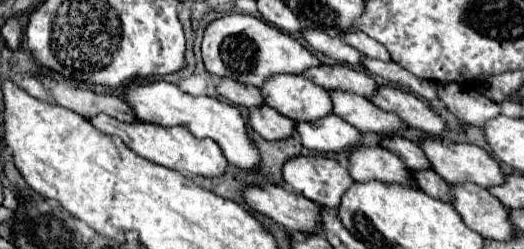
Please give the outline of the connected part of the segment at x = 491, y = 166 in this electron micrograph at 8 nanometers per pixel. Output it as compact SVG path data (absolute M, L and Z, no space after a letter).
M424 137L420 139L420 149L424 151L426 159L430 161L432 169L446 181L446 183L462 183L462 181L472 181L480 187L492 187L504 183L504 173L500 165L478 145L472 143L444 143L434 137Z

